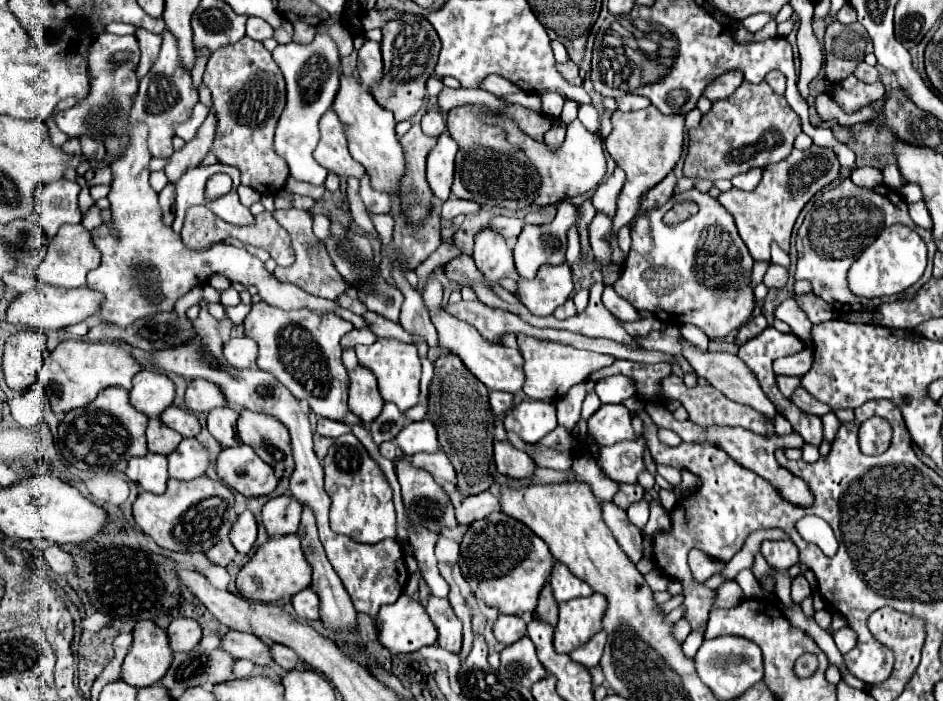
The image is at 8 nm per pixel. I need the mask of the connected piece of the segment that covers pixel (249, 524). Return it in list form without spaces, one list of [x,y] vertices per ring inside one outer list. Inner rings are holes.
[[[250,510],[242,512],[238,522],[232,526],[230,530],[230,540],[234,544],[234,548],[240,554],[248,554],[256,542],[256,534],[258,534],[258,526],[256,526],[256,518]]]

